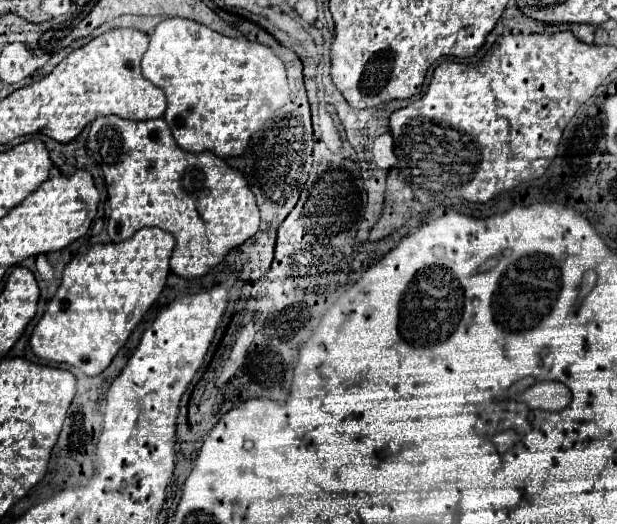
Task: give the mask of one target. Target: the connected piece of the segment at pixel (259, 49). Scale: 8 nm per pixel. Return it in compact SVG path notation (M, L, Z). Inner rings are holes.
M164 19L150 35L150 47L142 57L142 75L166 93L168 109L164 119L180 147L186 151L212 151L220 157L242 155L252 133L258 131L288 99L288 77L284 61L266 45L248 39L234 39L210 27L182 19Z

